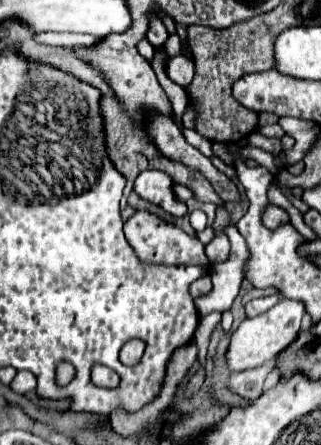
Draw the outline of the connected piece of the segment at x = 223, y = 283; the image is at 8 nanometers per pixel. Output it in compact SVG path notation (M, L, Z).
M235 225L229 226L225 232L231 245L230 257L228 257L228 261L212 265L214 289L212 289L212 293L196 299L196 309L202 317L212 311L222 313L222 311L230 309L242 287L242 281L244 281L246 261L250 257L246 239L242 237Z

